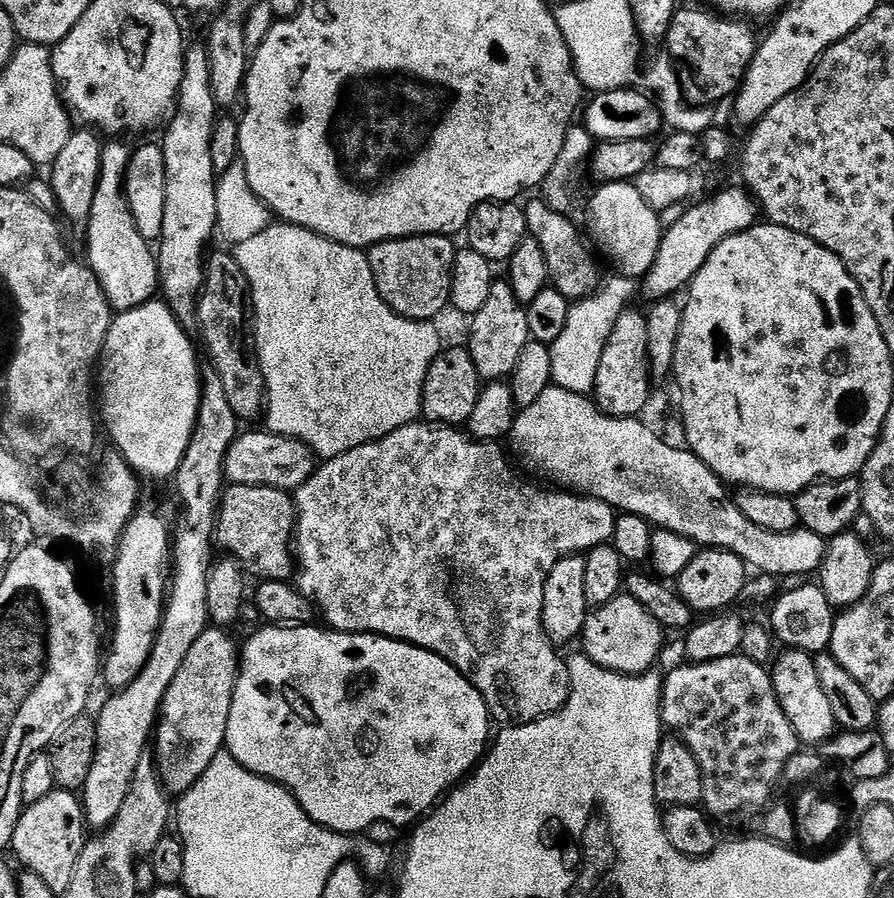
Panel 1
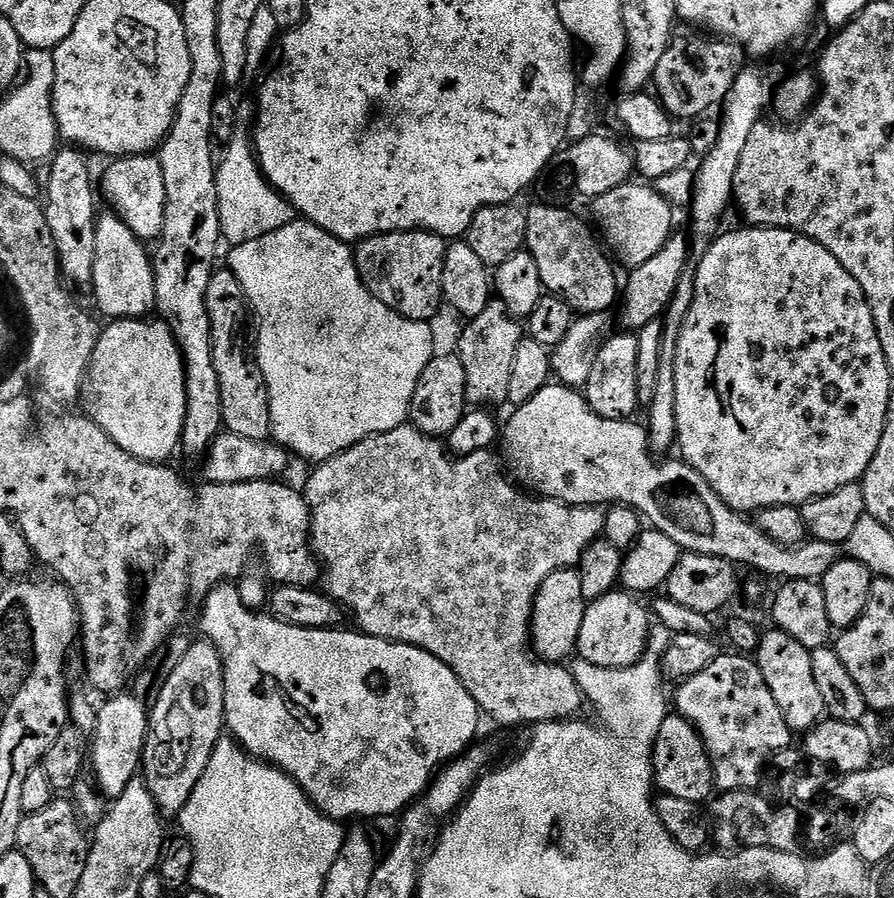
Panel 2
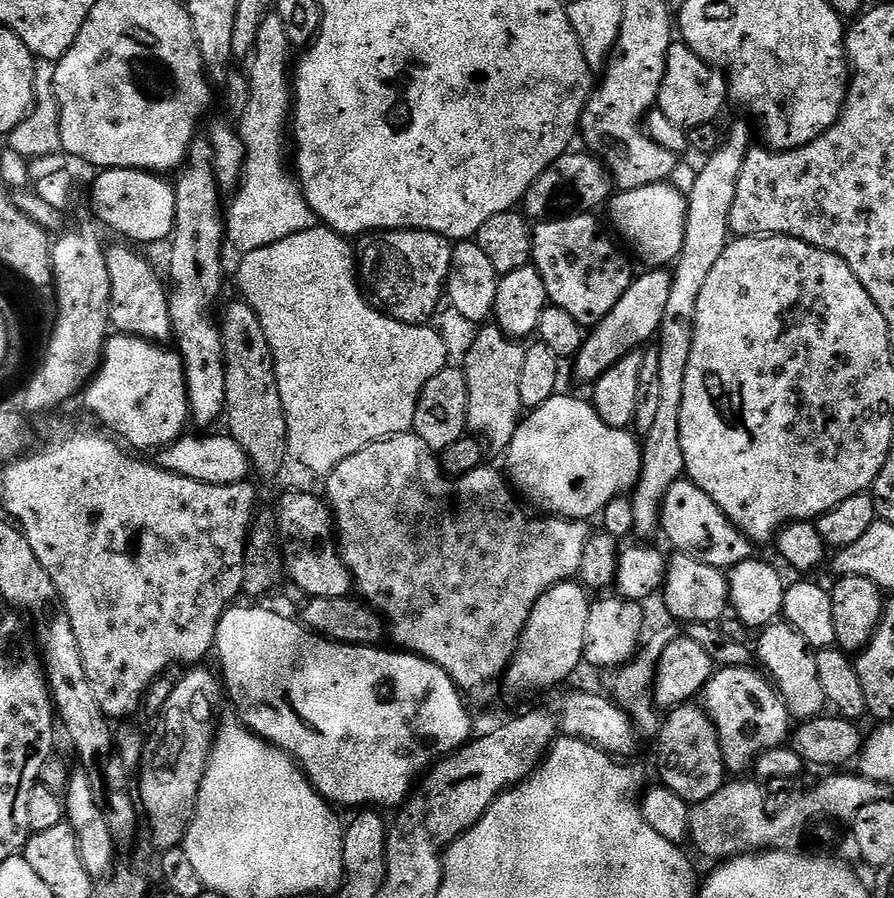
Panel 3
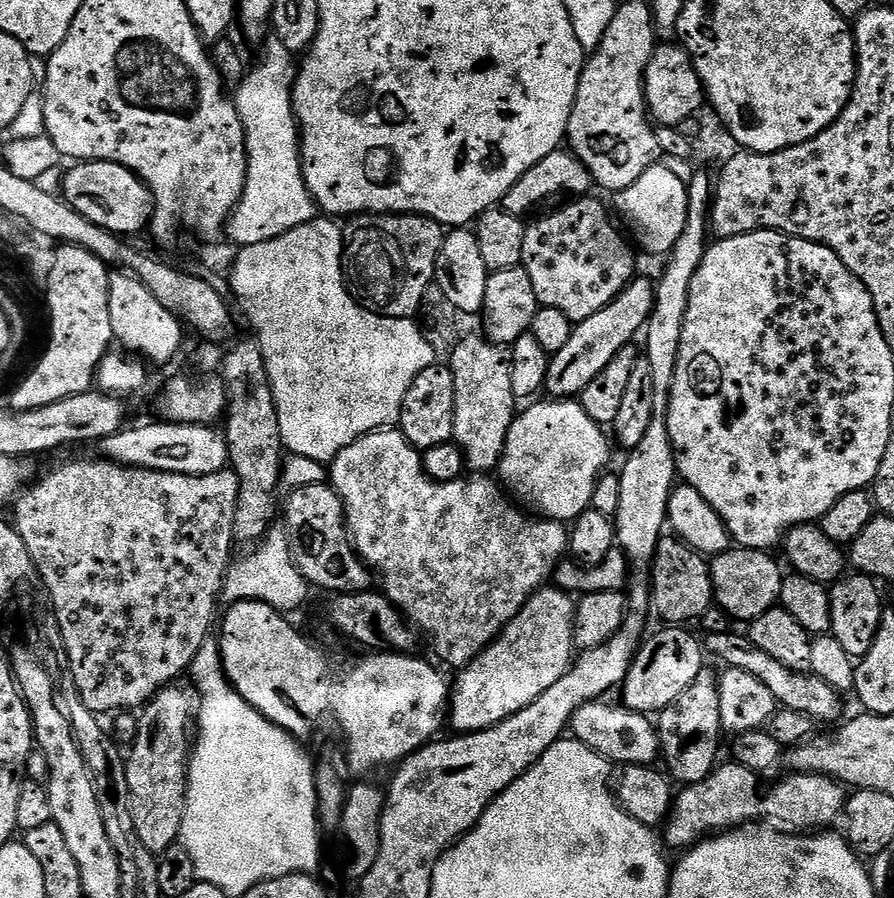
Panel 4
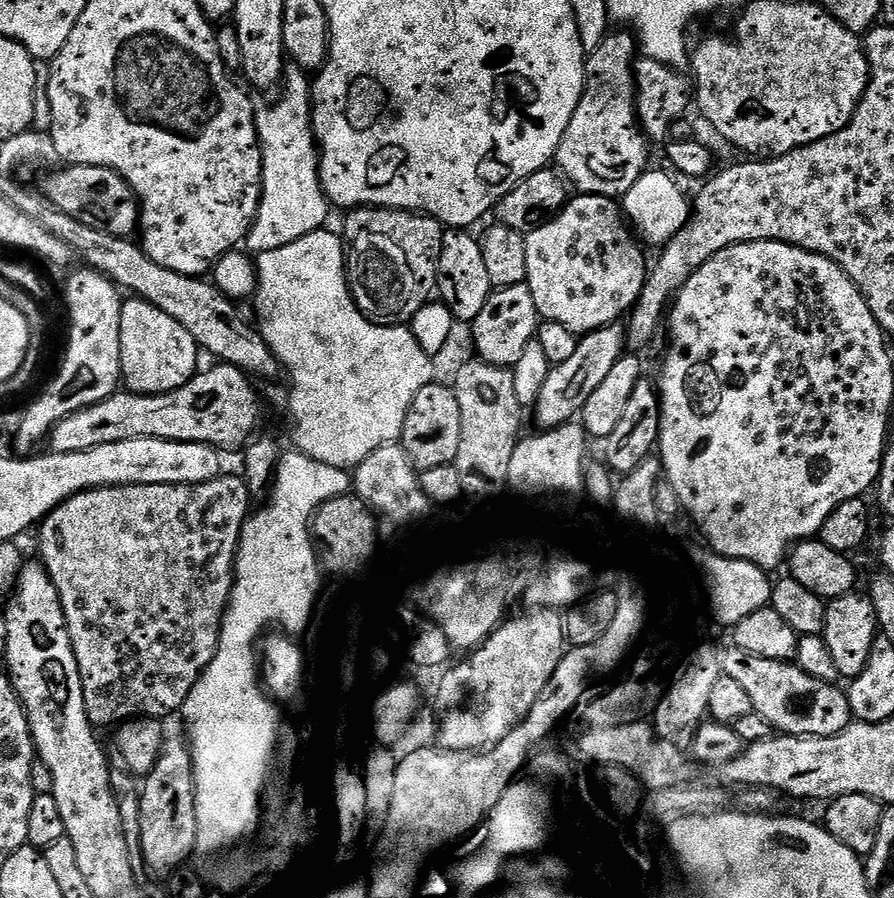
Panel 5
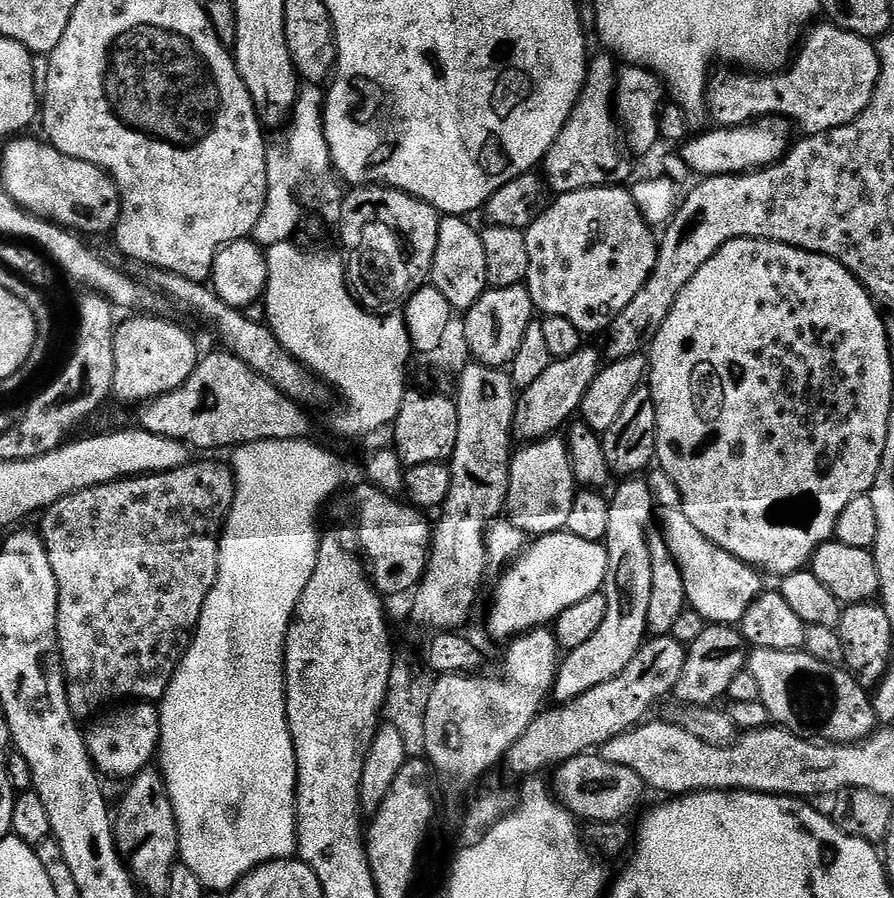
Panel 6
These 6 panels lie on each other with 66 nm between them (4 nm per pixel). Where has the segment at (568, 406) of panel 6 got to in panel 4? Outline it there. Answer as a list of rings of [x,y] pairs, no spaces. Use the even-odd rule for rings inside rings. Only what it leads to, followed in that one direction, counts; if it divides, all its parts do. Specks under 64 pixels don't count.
[[[633,279],[615,300],[598,310],[598,314],[579,321],[573,327],[570,342],[566,342],[566,346],[562,346],[562,350],[558,350],[549,359],[548,377],[544,383],[549,397],[579,397],[586,390],[586,386],[590,386],[590,382],[594,382],[594,378],[598,378],[598,374],[602,374],[602,370],[610,366],[618,350],[629,347],[633,343],[632,339],[641,335],[642,329],[647,325],[648,315],[652,313],[656,285],[651,279],[640,279]]]

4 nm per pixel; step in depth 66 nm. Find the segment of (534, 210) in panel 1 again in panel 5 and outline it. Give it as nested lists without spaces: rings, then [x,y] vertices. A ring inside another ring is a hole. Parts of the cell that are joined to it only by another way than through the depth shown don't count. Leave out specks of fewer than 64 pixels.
[[[573,195],[559,212],[531,229],[524,241],[526,283],[530,294],[534,294],[537,313],[549,320],[562,322],[577,334],[586,334],[611,320],[619,319],[618,316],[640,297],[644,279],[650,271],[649,261],[644,261],[645,249],[641,241],[634,235],[621,205],[611,196]]]

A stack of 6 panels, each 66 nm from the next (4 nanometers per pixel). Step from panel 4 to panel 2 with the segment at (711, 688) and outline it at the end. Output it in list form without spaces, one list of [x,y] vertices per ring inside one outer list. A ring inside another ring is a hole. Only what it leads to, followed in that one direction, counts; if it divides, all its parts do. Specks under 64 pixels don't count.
[[[669,714],[662,722],[662,730],[658,730],[658,738],[652,751],[652,779],[655,787],[665,796],[683,798],[685,802],[698,805],[713,799],[716,779],[712,757],[708,755],[704,737],[685,716]]]

